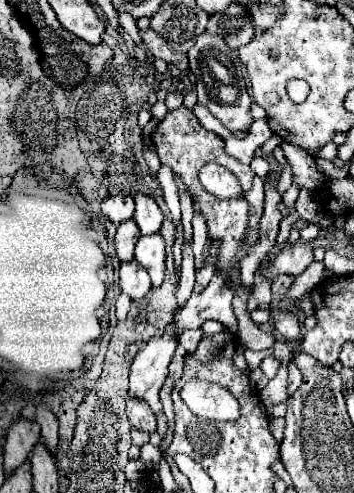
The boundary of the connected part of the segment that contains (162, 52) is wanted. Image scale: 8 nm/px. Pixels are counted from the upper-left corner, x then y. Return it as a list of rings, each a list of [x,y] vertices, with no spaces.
[[[149,28],[149,30],[145,30],[145,32],[139,32],[139,34],[141,34],[143,42],[145,42],[145,48],[147,48],[155,58],[161,58],[161,60],[165,60],[167,64],[173,64],[173,66],[175,66],[175,68],[179,68],[181,72],[185,72],[185,70],[187,70],[187,60],[183,58],[183,60],[179,62],[177,52],[169,50],[169,48],[167,48],[167,44],[165,44],[165,40],[163,40],[159,34],[155,34],[151,28]]]

